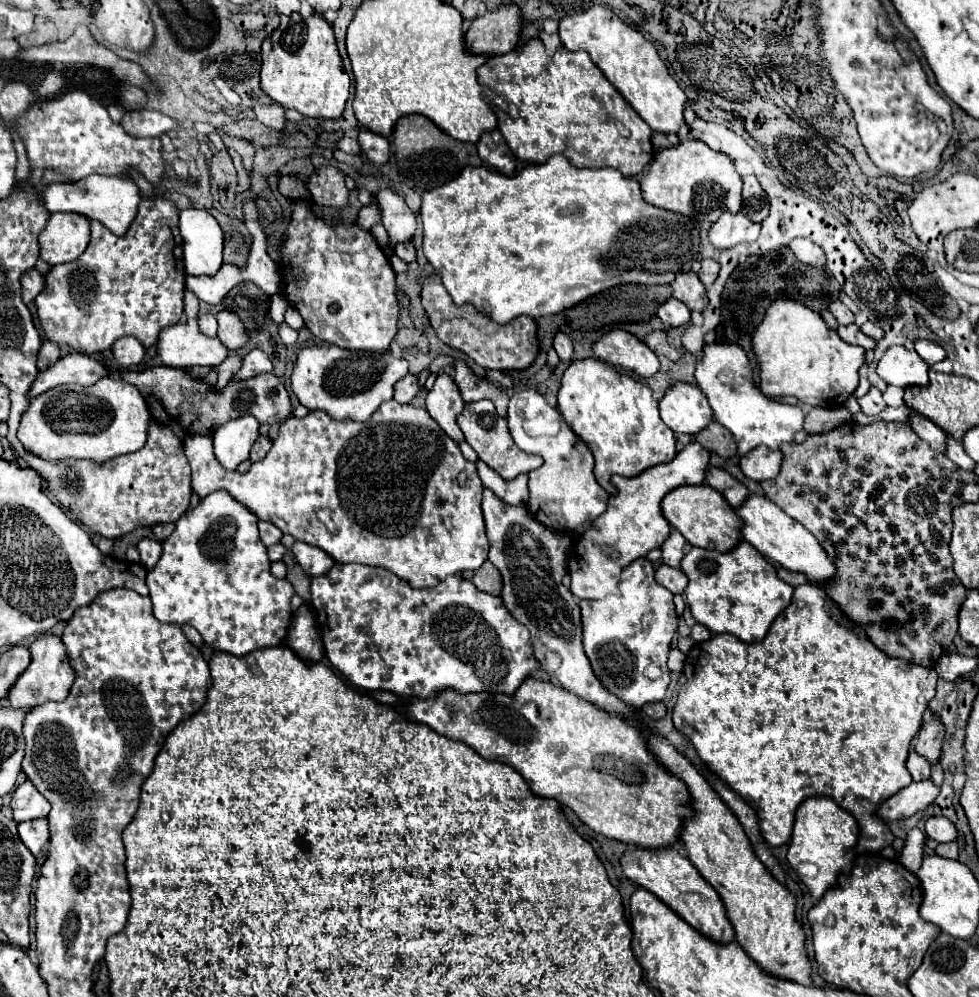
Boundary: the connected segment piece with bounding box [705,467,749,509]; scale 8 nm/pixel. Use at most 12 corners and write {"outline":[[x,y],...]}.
{"outline":[[711,467],[705,483],[733,509],[749,495],[745,485],[727,471]]}

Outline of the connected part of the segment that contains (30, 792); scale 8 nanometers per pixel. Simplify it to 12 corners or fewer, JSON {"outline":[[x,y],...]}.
{"outline":[[29,781],[11,795],[13,819],[47,819],[51,805]]}

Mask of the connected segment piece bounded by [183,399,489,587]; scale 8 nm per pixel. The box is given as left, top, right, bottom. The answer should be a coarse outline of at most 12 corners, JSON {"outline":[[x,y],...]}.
{"outline":[[425,409],[281,423],[227,491],[413,587],[487,561],[483,483]]}

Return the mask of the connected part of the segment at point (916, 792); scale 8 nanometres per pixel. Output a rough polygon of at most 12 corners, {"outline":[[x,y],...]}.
{"outline":[[911,783],[875,815],[885,823],[907,819],[931,805],[939,787]]}

